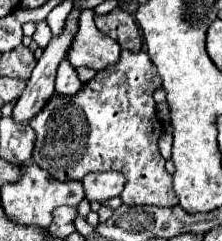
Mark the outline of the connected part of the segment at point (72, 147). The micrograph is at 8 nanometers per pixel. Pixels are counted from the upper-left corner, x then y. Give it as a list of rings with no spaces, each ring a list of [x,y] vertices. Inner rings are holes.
[[[121,50],[117,64],[97,72],[97,76],[83,84],[75,96],[55,94],[45,110],[33,116],[33,122],[29,122],[37,132],[33,162],[61,182],[81,180],[91,172],[115,170],[127,178],[121,192],[123,204],[177,206],[177,194],[171,176],[165,170],[165,158],[157,148],[163,122],[155,114],[153,92],[159,86],[161,76],[145,50]]]

